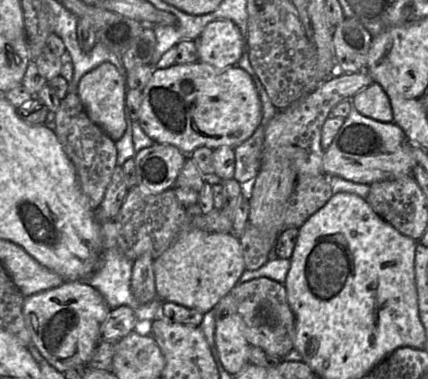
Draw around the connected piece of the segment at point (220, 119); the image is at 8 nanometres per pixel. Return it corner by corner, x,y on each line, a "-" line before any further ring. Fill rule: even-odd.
196,61
155,69
142,91
138,122
156,144
170,144
190,156
199,147
236,148
248,140
262,121
262,103
255,84
238,66
216,68

